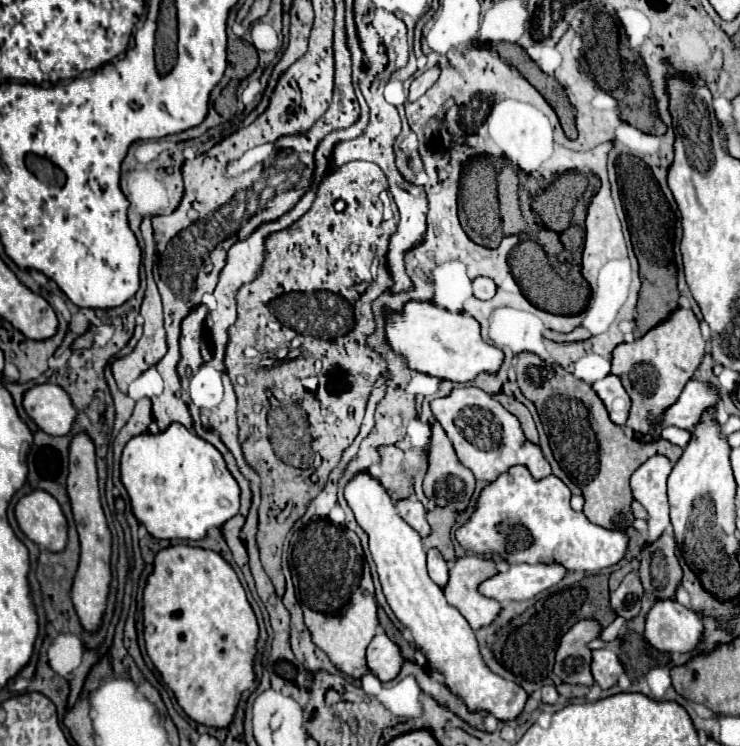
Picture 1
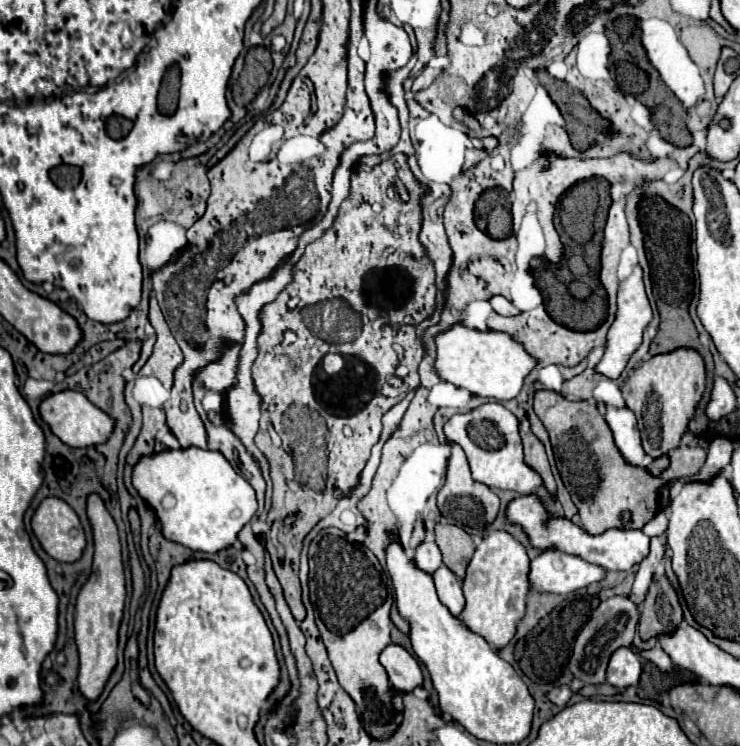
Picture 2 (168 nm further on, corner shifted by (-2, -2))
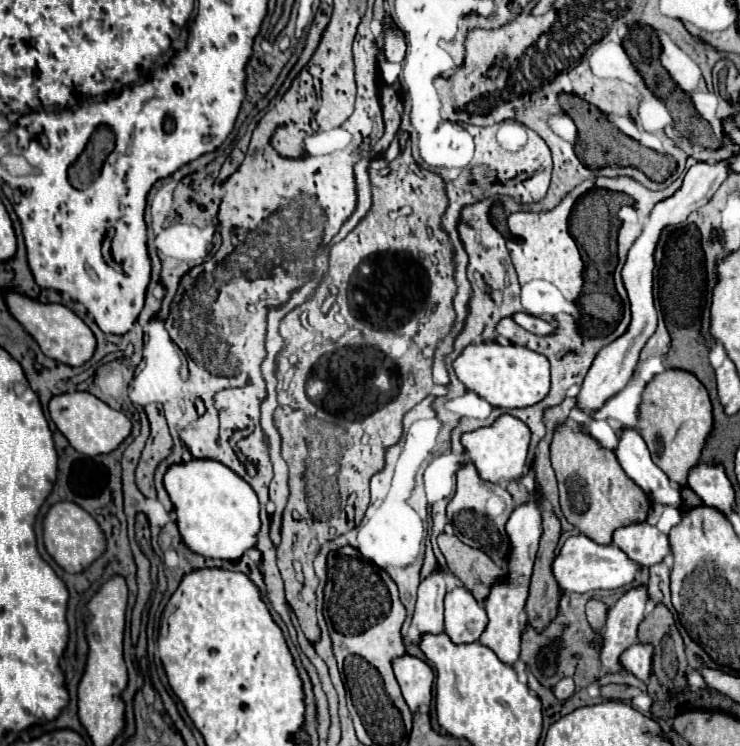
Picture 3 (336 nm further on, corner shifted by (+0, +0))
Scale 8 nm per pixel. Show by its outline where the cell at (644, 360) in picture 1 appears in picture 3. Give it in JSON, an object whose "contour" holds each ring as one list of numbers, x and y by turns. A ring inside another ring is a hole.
{"contour":[[668,369,646,385,640,403,640,435,652,453,652,461,678,487,688,487,688,473,702,461,702,449,712,425,714,419,708,391,692,373]]}

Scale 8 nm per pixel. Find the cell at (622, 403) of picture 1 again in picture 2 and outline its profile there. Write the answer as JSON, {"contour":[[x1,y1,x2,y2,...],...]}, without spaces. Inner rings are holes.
{"contour":[[604,405,604,417,606,423,610,425,612,433,614,433,614,441,616,447,620,449,620,453,624,455,624,459,632,465,640,465,644,467,644,449,640,445,640,433,638,433,638,425,636,425,636,415,632,409,624,407,616,407,616,405]]}

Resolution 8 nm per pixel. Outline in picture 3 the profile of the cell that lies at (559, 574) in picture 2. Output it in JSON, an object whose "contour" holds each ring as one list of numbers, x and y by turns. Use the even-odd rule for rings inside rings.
{"contour":[[584,535,570,537,562,545,560,555,556,555,554,559,554,575,558,577,558,585,562,585,564,591,574,593,586,593,594,589,618,589,630,585,636,575,642,573,642,569,644,567,640,563,628,559,628,555,616,545,598,545]]}

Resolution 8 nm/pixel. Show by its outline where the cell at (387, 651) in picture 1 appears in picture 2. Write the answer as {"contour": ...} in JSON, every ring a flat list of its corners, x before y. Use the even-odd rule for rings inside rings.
{"contour":[[390,643,380,653,380,663,388,673,392,687,400,693,408,693,414,687,422,685,422,681,424,681,418,661,402,645]]}

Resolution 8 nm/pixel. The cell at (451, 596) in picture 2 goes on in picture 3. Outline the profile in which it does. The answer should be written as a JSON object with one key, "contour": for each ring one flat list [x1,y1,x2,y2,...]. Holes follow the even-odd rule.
{"contour":[[456,587,446,595,444,615,446,615,446,635,456,645,478,641,488,625,488,615,484,607,480,609,472,593,462,587]]}

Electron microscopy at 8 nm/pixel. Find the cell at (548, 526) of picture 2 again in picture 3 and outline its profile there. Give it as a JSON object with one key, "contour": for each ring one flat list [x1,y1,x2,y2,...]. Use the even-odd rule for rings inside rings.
{"contour":[[632,523,614,531,614,545,620,547,632,561,652,567,670,553,668,535,648,523]]}

